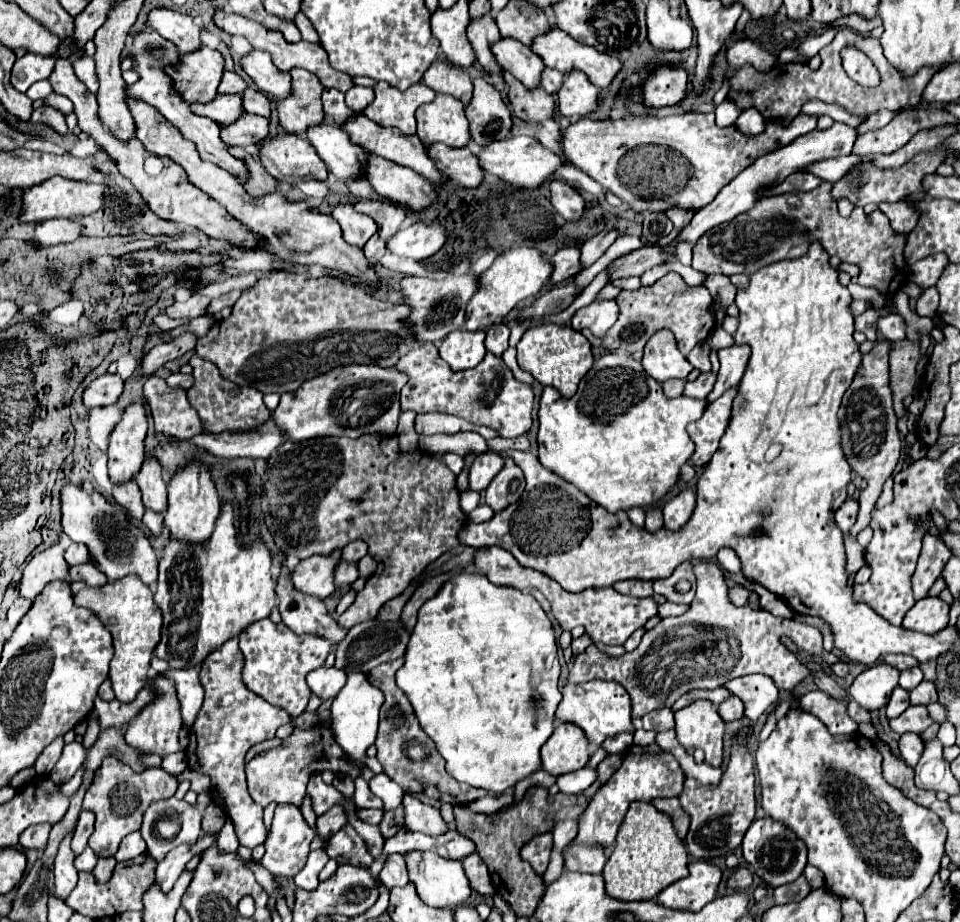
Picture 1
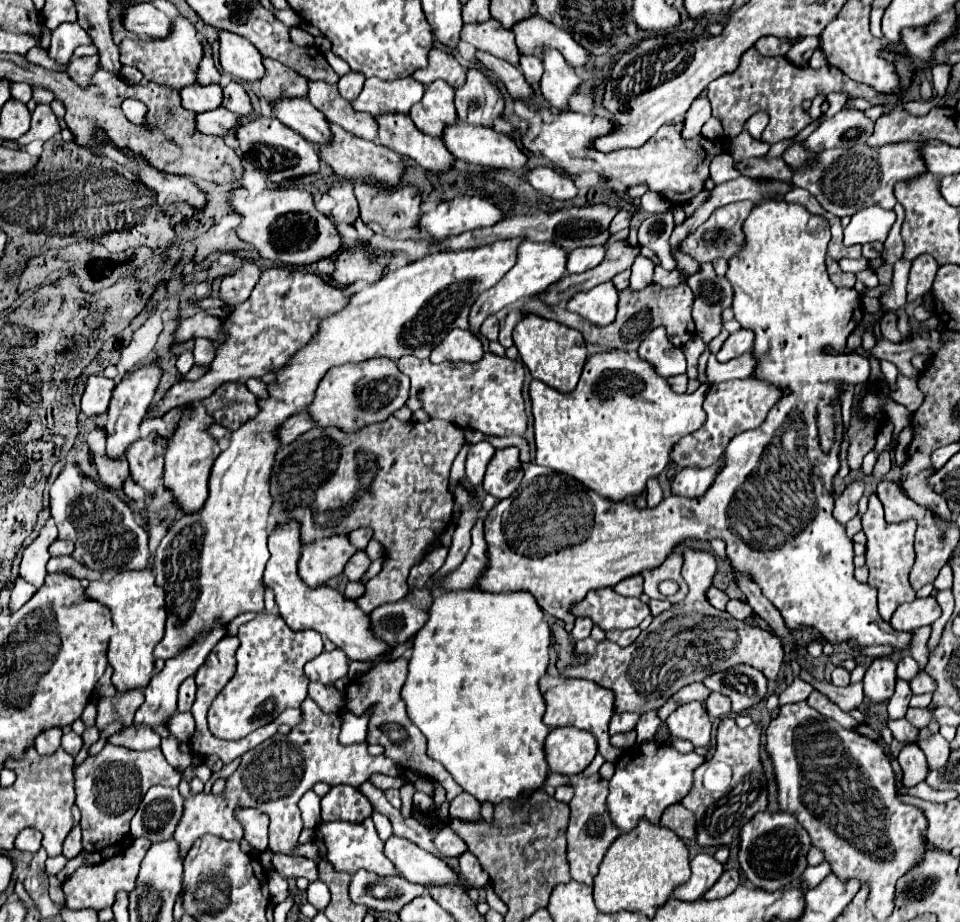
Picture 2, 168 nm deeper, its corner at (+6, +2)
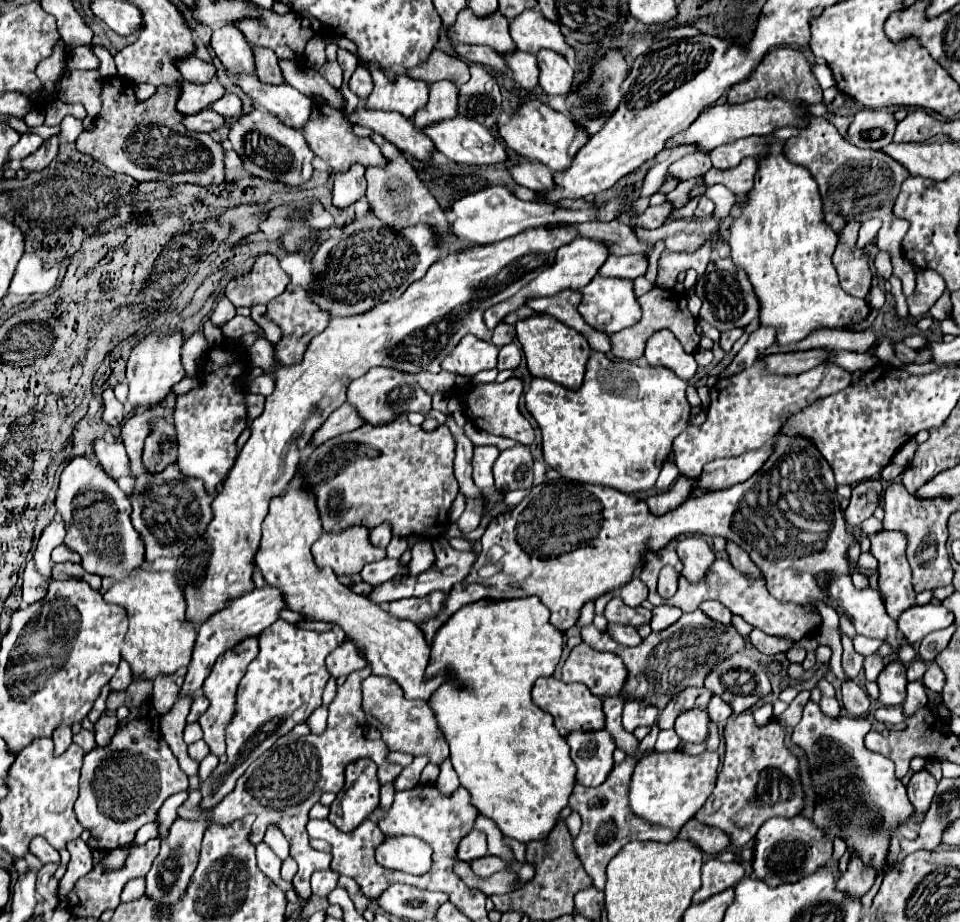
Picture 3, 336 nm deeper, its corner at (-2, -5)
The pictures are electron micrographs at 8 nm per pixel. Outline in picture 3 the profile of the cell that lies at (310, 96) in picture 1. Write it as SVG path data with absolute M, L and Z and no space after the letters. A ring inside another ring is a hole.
M254 47L254 57L256 57L256 77L262 83L286 83L274 51L264 47Z

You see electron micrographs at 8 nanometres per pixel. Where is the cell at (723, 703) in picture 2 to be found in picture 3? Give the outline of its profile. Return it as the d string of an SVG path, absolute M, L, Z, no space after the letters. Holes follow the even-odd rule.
M712 697L710 699L710 703L708 703L708 713L710 713L710 719L712 719L712 723L724 723L730 715L732 715L732 709L730 709L730 705L726 703L726 701L722 701L720 697Z

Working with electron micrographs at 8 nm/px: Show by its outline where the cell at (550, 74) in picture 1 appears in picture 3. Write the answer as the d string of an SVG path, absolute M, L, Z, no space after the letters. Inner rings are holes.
M514 51L510 55L504 57L508 67L512 69L514 73L514 79L520 83L522 89L528 89L532 91L536 85L538 85L538 75L540 75L540 69L538 69L538 63L536 63L536 57L532 53L522 53L522 51Z

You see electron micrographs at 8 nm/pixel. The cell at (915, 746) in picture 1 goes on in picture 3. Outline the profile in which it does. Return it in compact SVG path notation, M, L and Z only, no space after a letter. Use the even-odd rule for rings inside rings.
M922 769L922 771L916 771L910 781L908 781L908 799L910 803L914 805L916 813L912 817L914 823L922 823L924 819L924 813L928 811L930 803L932 803L932 797L936 793L936 779L930 771Z

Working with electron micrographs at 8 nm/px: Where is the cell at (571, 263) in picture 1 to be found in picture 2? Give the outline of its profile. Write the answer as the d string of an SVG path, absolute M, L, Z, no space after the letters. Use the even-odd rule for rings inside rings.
M592 246L592 248L576 248L568 256L568 274L580 274L590 268L596 268L606 258L604 246Z

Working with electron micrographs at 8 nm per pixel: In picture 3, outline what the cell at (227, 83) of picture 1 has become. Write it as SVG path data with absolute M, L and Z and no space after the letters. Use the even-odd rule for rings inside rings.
M188 57L184 61L178 63L178 69L182 71L184 79L196 85L204 85L210 83L216 77L216 67L212 63L206 63L198 57Z

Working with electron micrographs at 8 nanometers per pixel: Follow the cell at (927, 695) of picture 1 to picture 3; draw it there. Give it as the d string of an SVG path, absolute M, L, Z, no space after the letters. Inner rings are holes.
M930 663L928 665L928 671L924 673L924 677L922 677L922 681L924 681L924 685L930 689L930 691L942 691L944 689L944 673L940 671L940 667L936 665L936 663Z

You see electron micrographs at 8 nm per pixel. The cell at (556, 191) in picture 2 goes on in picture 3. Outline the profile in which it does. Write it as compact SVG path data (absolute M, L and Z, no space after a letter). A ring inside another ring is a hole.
M524 161L516 167L512 167L510 173L518 185L528 187L528 189L538 191L538 193L544 193L544 191L550 191L552 187L556 187L552 171L544 165L536 165L532 161Z

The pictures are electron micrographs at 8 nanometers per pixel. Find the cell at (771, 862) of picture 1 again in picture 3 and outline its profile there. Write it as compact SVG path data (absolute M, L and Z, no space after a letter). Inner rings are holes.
M800 815L790 819L774 817L768 819L756 833L752 867L758 879L764 879L764 883L768 883L770 887L778 887L782 883L796 883L804 875L816 873L820 867L826 865L830 857L832 839L828 839L820 829L816 829L810 819L804 819Z

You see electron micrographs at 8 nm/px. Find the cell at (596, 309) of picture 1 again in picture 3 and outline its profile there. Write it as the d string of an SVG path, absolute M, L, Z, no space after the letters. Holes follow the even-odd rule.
M596 275L596 279L592 279L586 287L582 287L580 293L582 293L582 303L578 305L580 315L584 317L584 321L588 325L592 325L594 329L598 329L602 333L616 333L616 331L632 327L634 323L640 321L642 311L634 297L630 279L604 279L604 277Z

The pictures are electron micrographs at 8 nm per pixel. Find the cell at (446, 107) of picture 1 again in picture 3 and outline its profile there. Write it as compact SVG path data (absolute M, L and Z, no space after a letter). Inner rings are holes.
M436 81L430 85L430 101L414 115L416 129L424 129L432 123L454 119L458 115L458 87L448 81Z

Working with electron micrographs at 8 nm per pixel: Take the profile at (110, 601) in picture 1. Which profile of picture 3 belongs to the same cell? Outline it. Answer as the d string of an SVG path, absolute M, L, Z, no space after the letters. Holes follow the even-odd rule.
M140 569L122 581L116 581L104 593L104 601L128 609L130 627L124 639L126 645L122 649L122 659L130 663L134 679L152 681L158 675L172 675L178 667L186 667L190 663L196 629L186 623L186 601L172 573Z

